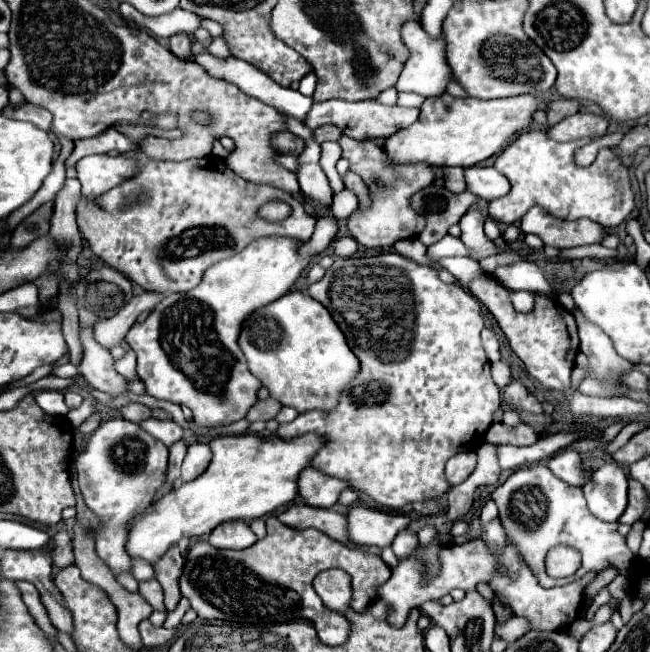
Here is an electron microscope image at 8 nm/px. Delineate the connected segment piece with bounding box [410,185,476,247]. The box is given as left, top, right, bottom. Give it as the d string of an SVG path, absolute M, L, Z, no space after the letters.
M442 185L424 187L416 195L412 195L412 209L426 219L426 227L418 235L418 239L426 247L440 241L448 233L448 227L458 223L474 201L476 197L470 191L452 193Z

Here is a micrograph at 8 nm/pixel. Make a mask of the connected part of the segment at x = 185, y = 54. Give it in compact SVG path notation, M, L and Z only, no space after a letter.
M178 33L178 35L170 37L170 51L180 59L190 59L190 55L192 55L190 47L192 47L192 41L188 39L186 33Z

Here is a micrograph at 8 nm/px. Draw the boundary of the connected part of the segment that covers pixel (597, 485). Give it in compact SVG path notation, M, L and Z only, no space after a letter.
M608 461L602 467L594 469L584 491L588 509L594 517L614 523L626 509L626 473L624 467L616 461Z

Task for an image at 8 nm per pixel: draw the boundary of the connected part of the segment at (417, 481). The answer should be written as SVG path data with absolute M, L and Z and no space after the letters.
M382 253L382 255L376 255L376 257L362 257L362 259L336 257L332 267L326 271L326 275L318 283L310 285L308 293L310 293L310 297L320 301L330 311L330 315L334 317L334 321L342 329L352 353L358 357L360 371L346 385L346 389L340 393L340 401L338 401L338 405L332 411L314 409L314 411L300 413L292 423L282 423L278 427L278 435L284 437L284 439L292 439L292 437L298 437L298 435L310 433L310 431L326 435L328 443L312 459L312 467L322 467L322 471L326 471L330 475L338 475L342 479L350 479L350 483L352 483L352 487L356 491L364 491L366 495L370 495L382 507L400 509L406 503L428 501L428 499L436 499L436 497L444 495L448 491L448 481L444 477L446 461L452 455L460 453L460 451L476 451L482 445L482 441L484 441L484 433L492 425L494 411L500 407L500 389L492 381L490 361L486 359L486 353L484 353L482 343L480 343L480 331L484 329L484 317L482 317L482 311L480 311L480 301L470 291L458 287L458 283L454 283L454 285L442 283L440 277L438 277L438 271L434 271L432 267L420 265L420 263L412 261L412 259L406 259L406 257L398 255L398 253Z

